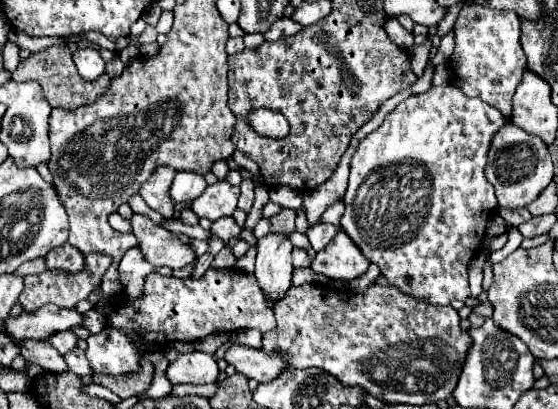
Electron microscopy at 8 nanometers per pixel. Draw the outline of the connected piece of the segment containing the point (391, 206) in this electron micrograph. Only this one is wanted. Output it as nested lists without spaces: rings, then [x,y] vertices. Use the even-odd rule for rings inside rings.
[[[443,85],[443,87],[431,87],[425,93],[411,95],[403,103],[399,103],[383,121],[379,129],[369,133],[357,147],[353,159],[351,159],[351,173],[349,173],[349,187],[347,193],[343,195],[345,203],[345,215],[341,219],[341,229],[353,239],[353,243],[363,251],[363,255],[381,267],[381,273],[387,277],[387,281],[401,291],[413,295],[415,299],[427,299],[437,305],[449,305],[453,299],[467,299],[471,295],[469,283],[467,283],[467,267],[469,261],[481,251],[481,241],[483,241],[483,231],[489,215],[495,209],[495,191],[493,185],[485,177],[485,167],[487,167],[487,153],[491,147],[491,141],[495,133],[505,127],[509,119],[503,117],[503,113],[489,103],[481,99],[471,99],[467,97],[459,87],[455,85]]]

